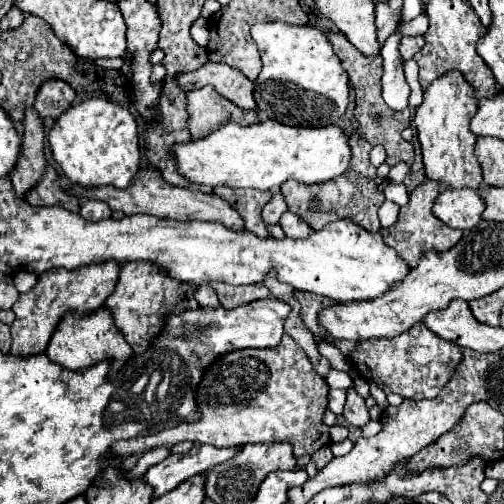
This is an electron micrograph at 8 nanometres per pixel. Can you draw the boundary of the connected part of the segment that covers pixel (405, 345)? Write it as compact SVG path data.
M424 322L412 326L408 332L398 334L394 338L364 340L352 356L354 368L366 378L372 376L386 394L396 392L412 400L434 398L442 390L442 386L452 378L452 372L460 360L460 346L456 346L456 342L436 336L428 330Z

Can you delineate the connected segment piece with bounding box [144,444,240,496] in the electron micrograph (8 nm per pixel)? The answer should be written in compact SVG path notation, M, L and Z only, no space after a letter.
M200 444L186 454L172 454L164 462L150 466L144 478L150 486L154 486L154 496L162 496L168 490L174 490L184 480L204 474L224 460L232 460L232 456L236 456L238 452L240 448L216 448Z

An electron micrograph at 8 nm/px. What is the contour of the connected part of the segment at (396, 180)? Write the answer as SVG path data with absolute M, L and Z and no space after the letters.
M400 162L400 164L396 164L396 166L390 170L388 180L390 180L392 184L402 184L404 178L406 178L406 174L408 174L408 170L410 170L410 168L408 168L404 162Z

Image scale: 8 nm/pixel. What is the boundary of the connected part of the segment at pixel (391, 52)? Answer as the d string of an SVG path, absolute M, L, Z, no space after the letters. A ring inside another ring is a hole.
M394 30L382 46L382 58L384 58L382 96L384 102L398 112L408 108L408 96L410 96L410 86L404 78L404 60L400 56L400 40L402 34Z

